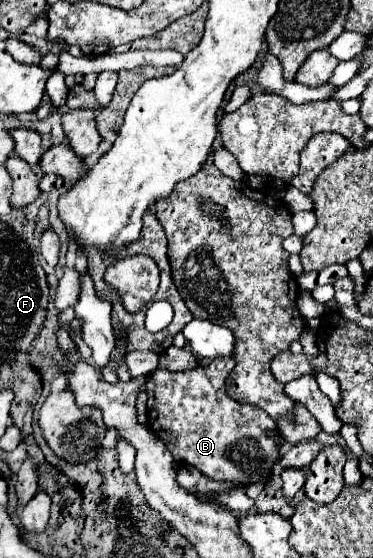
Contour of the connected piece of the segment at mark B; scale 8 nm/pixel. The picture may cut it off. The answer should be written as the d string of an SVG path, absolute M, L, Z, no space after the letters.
M216 358L208 366L198 366L188 372L170 372L170 370L154 370L146 382L148 392L148 426L162 436L168 432L166 446L172 452L174 460L200 470L206 478L218 482L236 482L242 488L252 484L268 484L272 478L272 470L280 460L280 446L270 438L276 432L276 422L268 418L264 410L252 404L242 404L232 400L226 394L226 378L234 370L234 358Z

